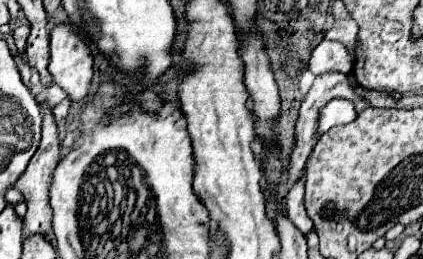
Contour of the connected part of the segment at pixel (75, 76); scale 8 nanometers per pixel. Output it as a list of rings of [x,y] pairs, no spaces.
[[[54,26],[50,34],[50,64],[54,84],[68,92],[70,100],[86,98],[92,80],[92,52],[72,26]]]

